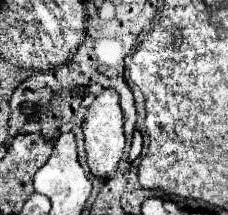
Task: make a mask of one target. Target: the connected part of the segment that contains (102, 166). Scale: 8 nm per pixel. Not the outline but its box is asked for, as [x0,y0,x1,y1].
[83,88,125,180]

